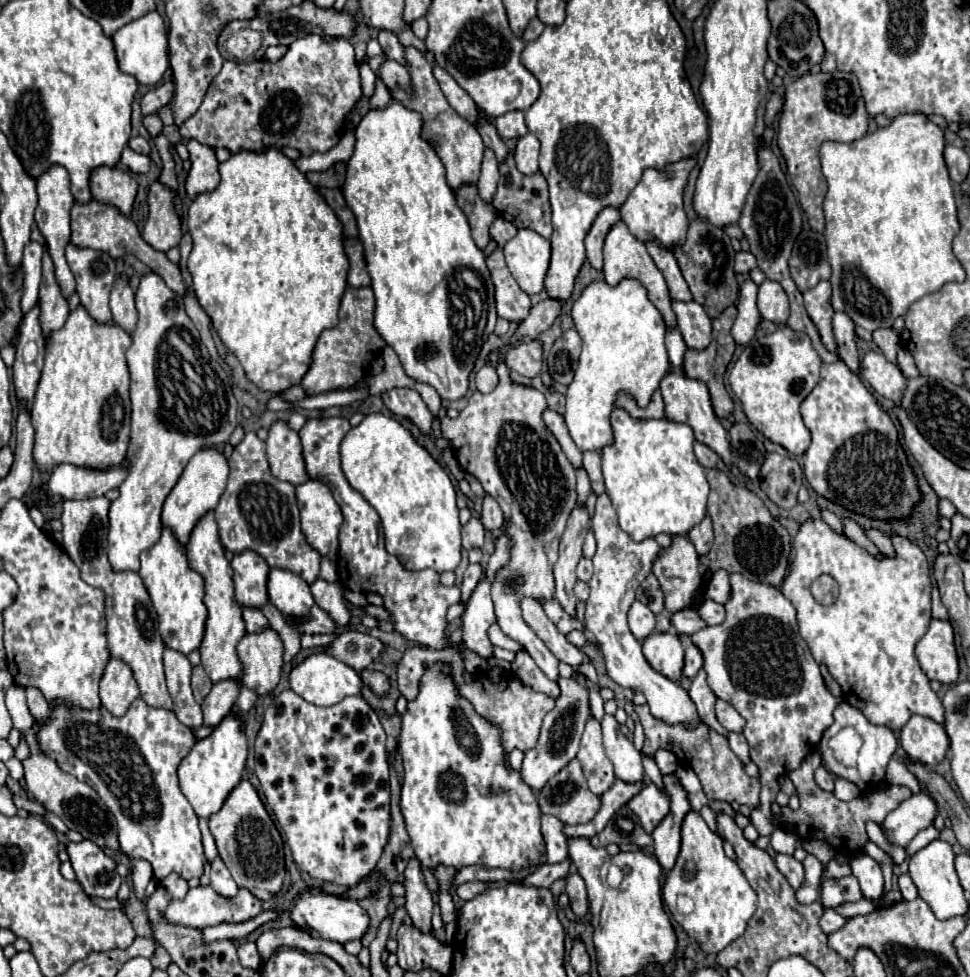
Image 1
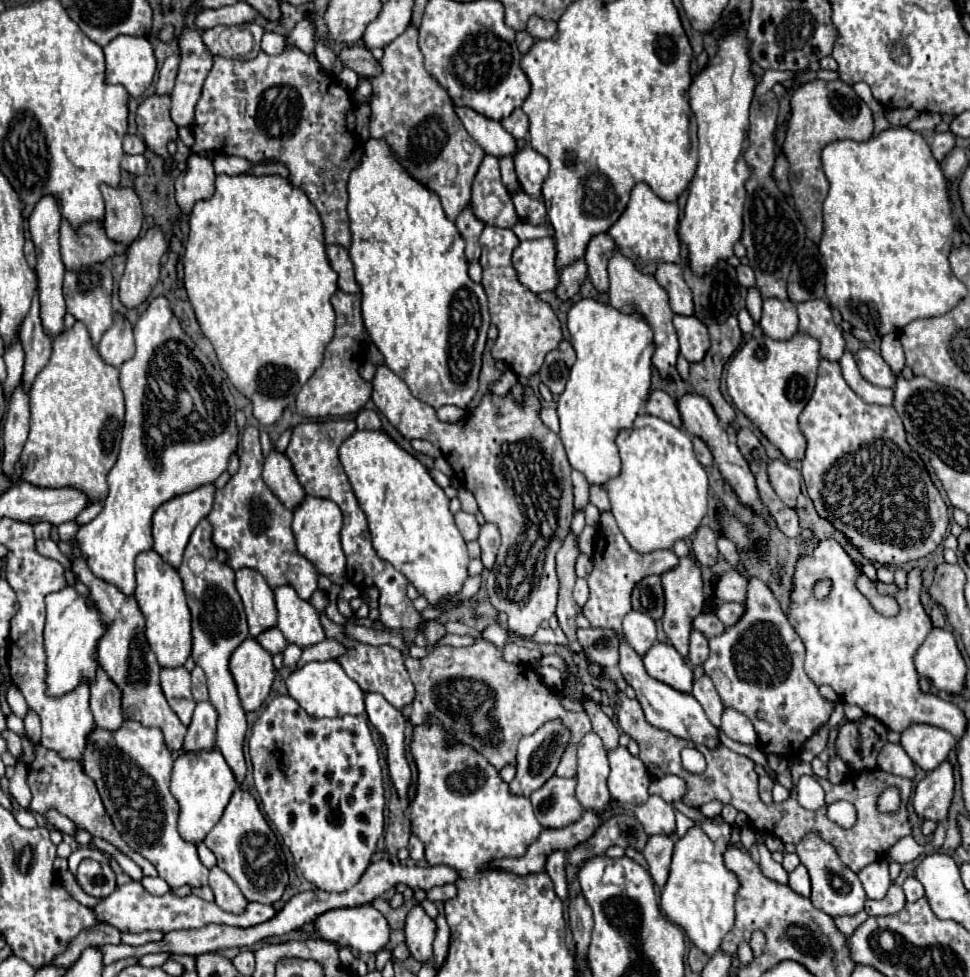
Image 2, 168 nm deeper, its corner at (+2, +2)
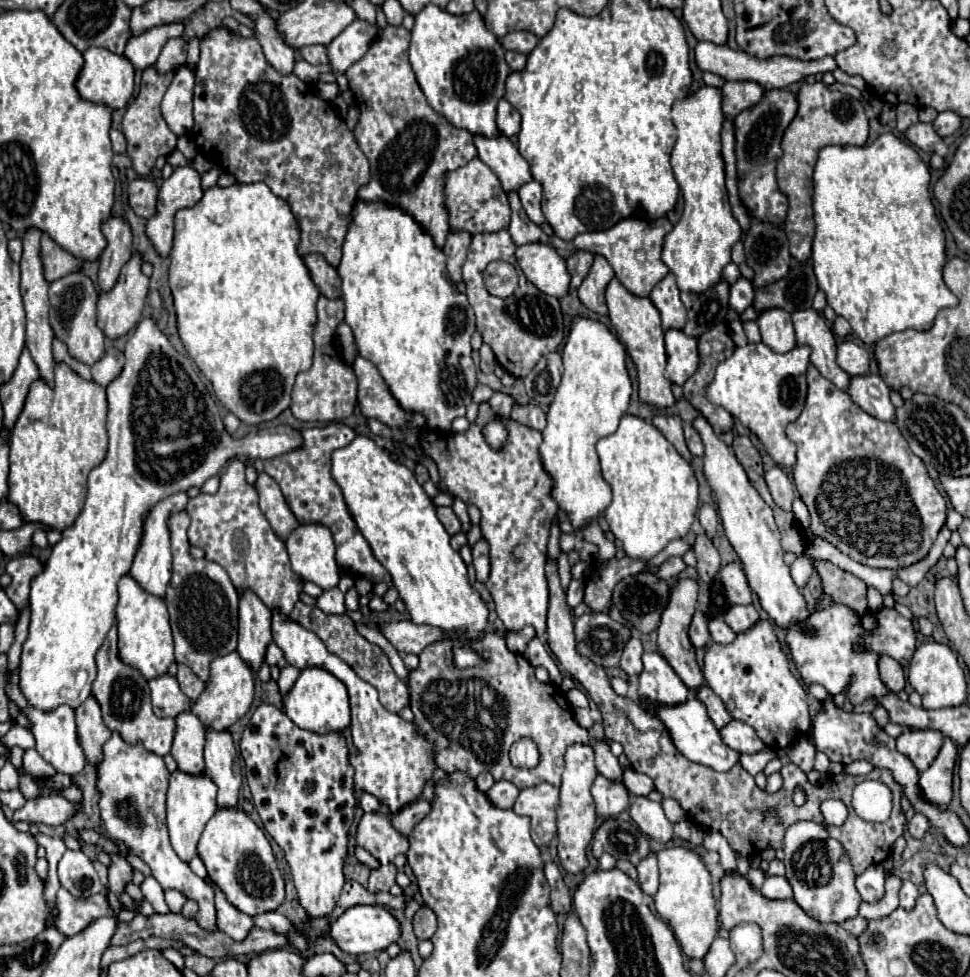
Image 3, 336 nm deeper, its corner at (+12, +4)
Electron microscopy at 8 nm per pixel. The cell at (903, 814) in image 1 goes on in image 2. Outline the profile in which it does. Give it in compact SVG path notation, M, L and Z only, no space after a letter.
M944 760L936 770L928 772L926 778L918 782L912 806L920 818L940 822L948 816L948 808L954 796L952 770L952 764Z

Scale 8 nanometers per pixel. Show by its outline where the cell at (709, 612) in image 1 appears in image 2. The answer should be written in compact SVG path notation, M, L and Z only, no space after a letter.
M722 602L716 606L716 616L726 624L726 626L734 626L740 618L742 618L742 612L746 608L742 608L742 604L728 604L728 602Z

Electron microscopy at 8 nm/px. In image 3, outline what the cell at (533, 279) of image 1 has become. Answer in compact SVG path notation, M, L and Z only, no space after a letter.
M524 244L516 248L516 260L526 276L540 292L562 298L568 294L570 274L564 258L548 244Z

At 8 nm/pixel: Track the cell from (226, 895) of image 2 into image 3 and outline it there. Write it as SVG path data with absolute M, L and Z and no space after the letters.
M212 882L214 890L214 902L216 902L216 924L220 930L224 930L230 938L244 940L248 936L248 930L252 928L252 918L244 912L240 912L236 906L232 906L218 884Z

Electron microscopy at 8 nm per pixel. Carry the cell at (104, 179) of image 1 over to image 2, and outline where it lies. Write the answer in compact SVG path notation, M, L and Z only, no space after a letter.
M100 186L104 202L106 202L106 236L114 242L130 246L142 230L142 206L140 198L130 188L112 188Z

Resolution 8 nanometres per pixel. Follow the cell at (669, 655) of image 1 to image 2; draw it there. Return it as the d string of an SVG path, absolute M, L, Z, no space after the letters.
M654 642L654 646L644 656L644 666L646 666L646 672L654 680L660 680L660 682L672 686L674 690L690 692L692 668L676 652L676 648L672 644Z

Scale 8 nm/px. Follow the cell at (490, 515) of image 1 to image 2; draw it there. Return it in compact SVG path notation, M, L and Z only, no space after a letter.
M484 524L480 528L480 536L478 536L478 544L482 548L482 562L484 562L484 568L492 568L494 566L494 560L496 560L496 554L498 554L498 548L500 548L500 532L494 524Z

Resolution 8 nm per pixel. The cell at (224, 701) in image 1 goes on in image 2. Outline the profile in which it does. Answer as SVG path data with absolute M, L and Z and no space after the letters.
M198 702L192 714L192 722L184 736L182 750L190 752L212 752L214 750L214 734L216 734L216 708L210 702Z

